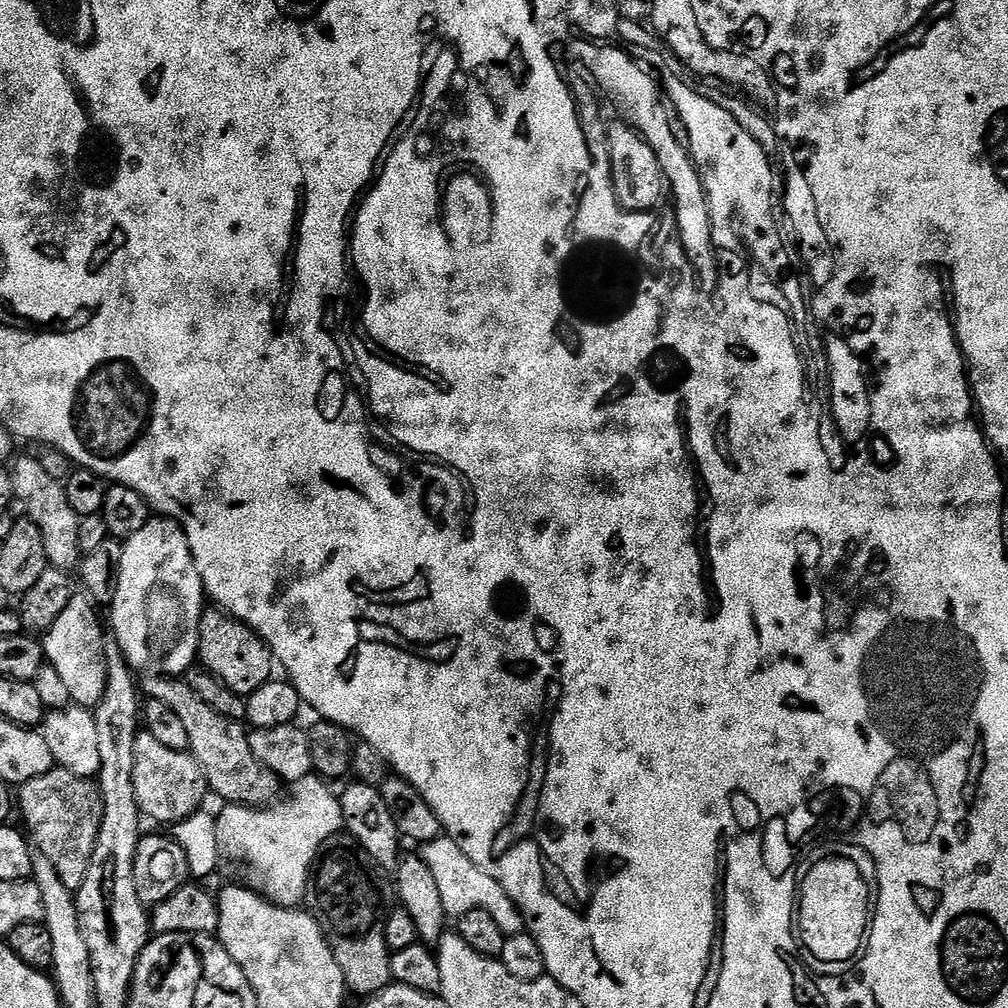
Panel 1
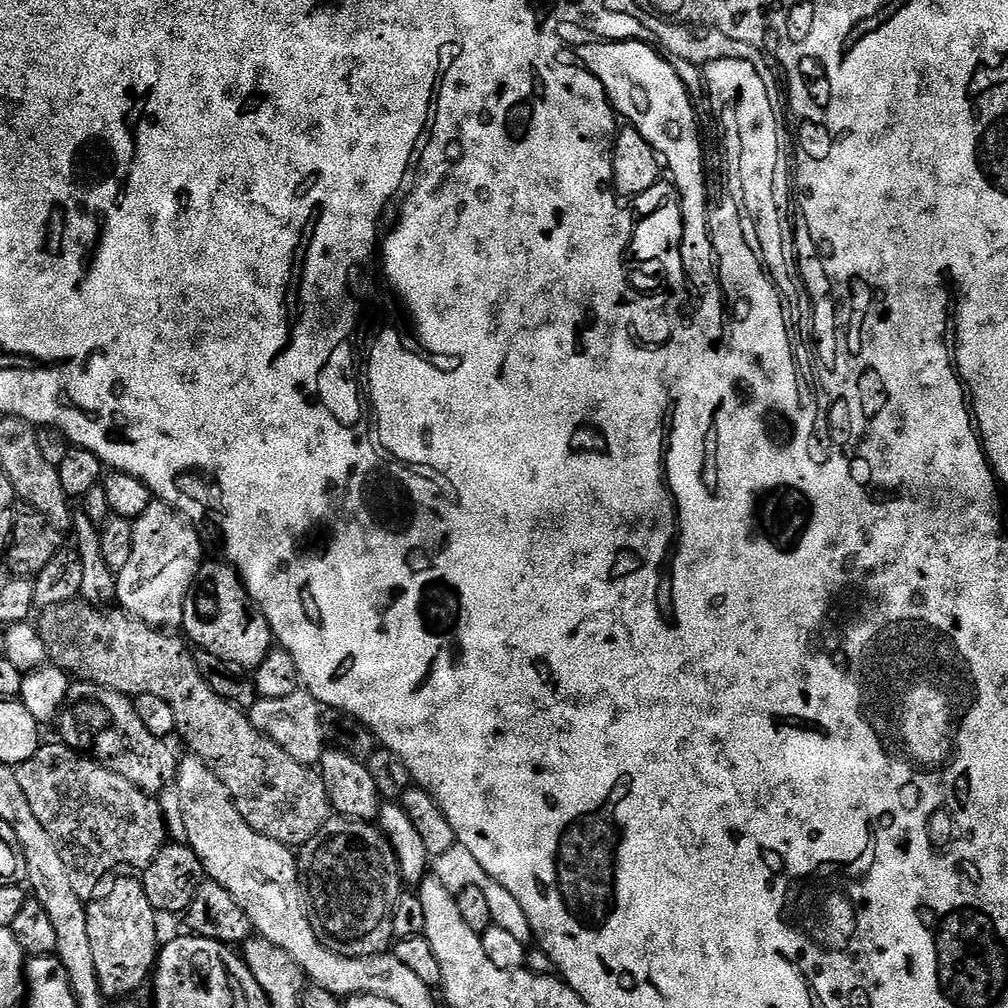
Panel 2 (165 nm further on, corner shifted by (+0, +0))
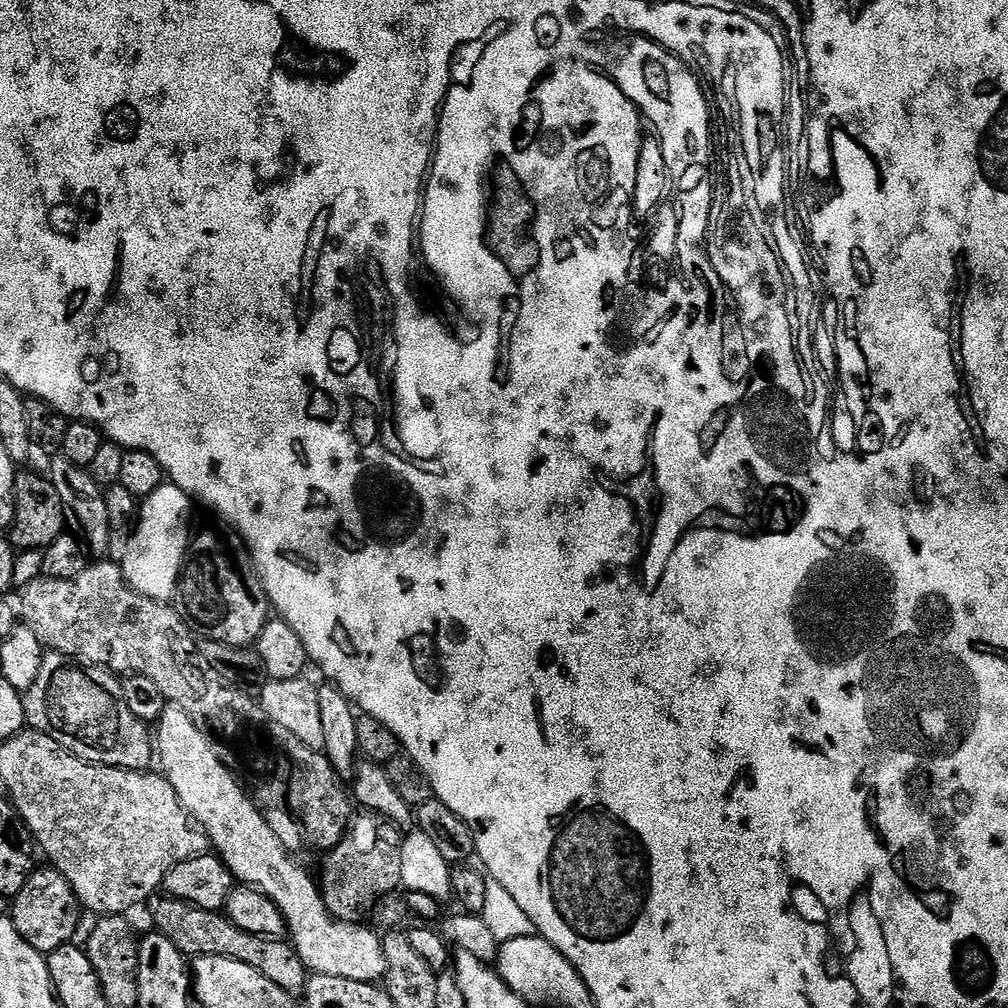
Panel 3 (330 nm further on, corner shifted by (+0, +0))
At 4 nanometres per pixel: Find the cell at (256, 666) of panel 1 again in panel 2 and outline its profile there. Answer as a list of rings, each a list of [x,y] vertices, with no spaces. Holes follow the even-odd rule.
[[[205,559],[201,563],[186,598],[182,632],[199,651],[214,654],[236,668],[255,670],[262,666],[266,654],[274,647],[272,627],[244,588],[244,579],[239,572],[220,560]]]

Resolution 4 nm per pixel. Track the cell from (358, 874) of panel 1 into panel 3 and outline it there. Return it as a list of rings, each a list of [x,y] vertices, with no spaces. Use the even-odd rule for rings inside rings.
[[[367,810],[353,815],[348,832],[327,853],[318,875],[318,887],[332,919],[359,924],[385,896],[402,885],[402,832],[391,820]]]

